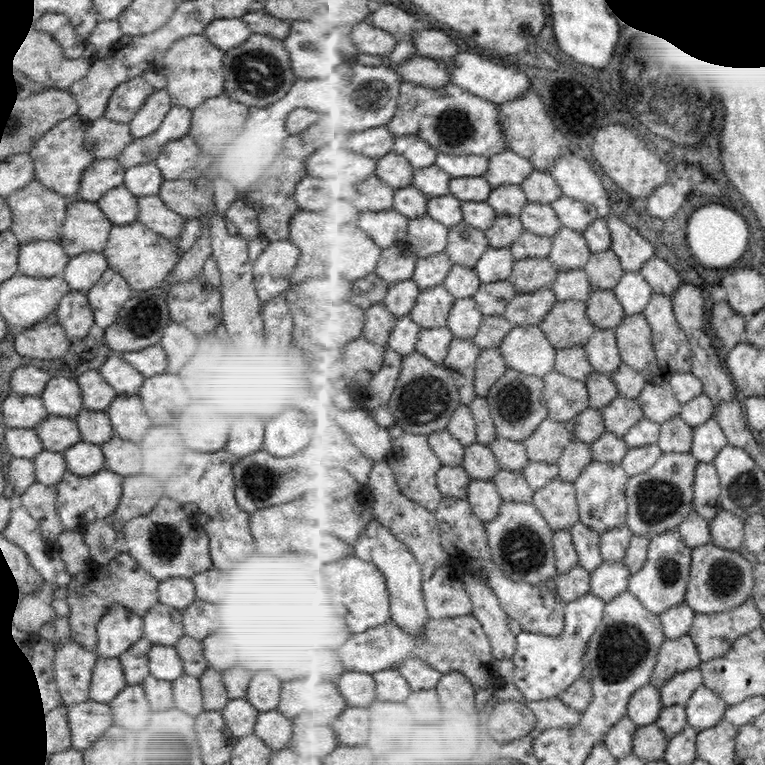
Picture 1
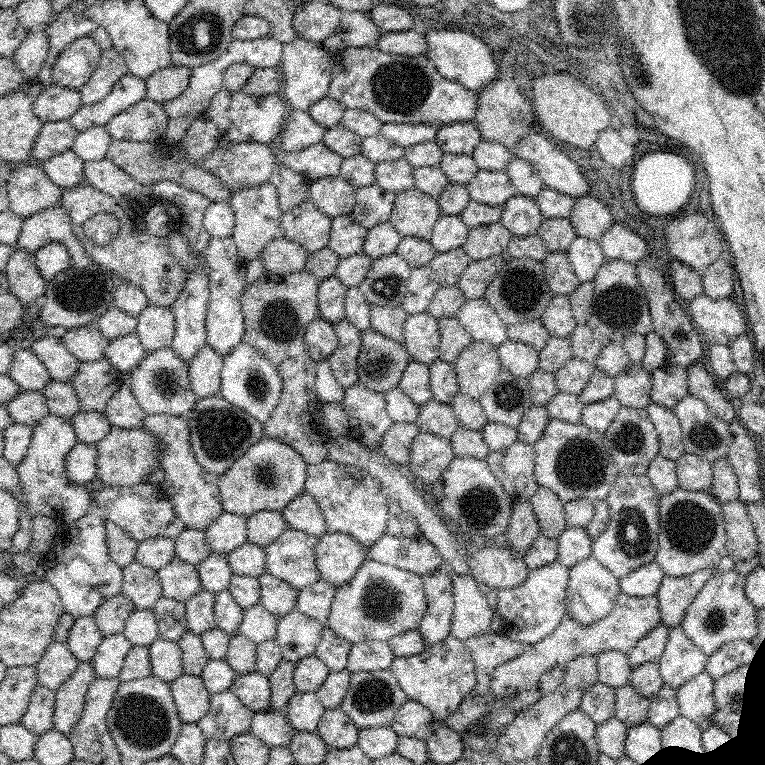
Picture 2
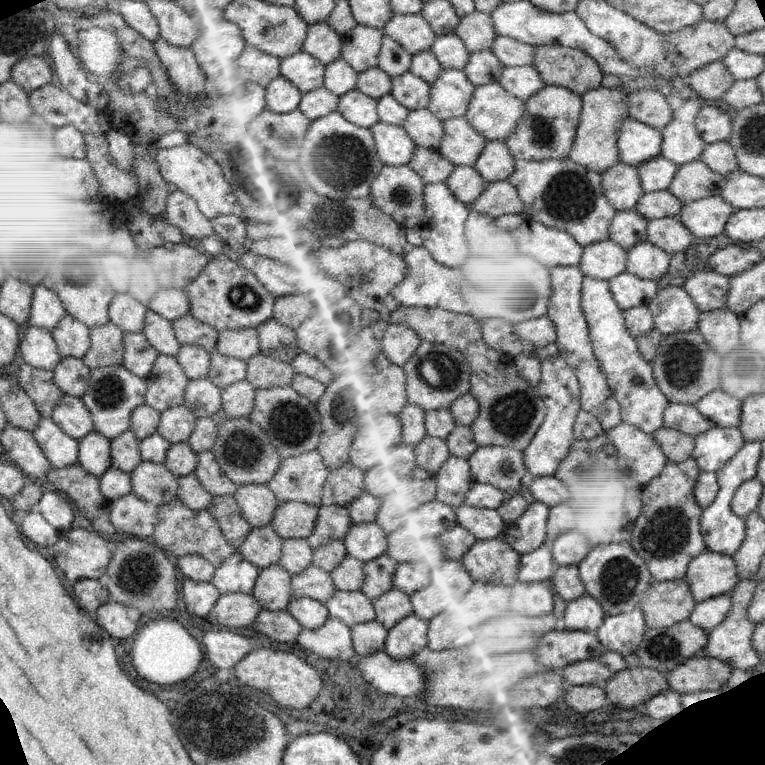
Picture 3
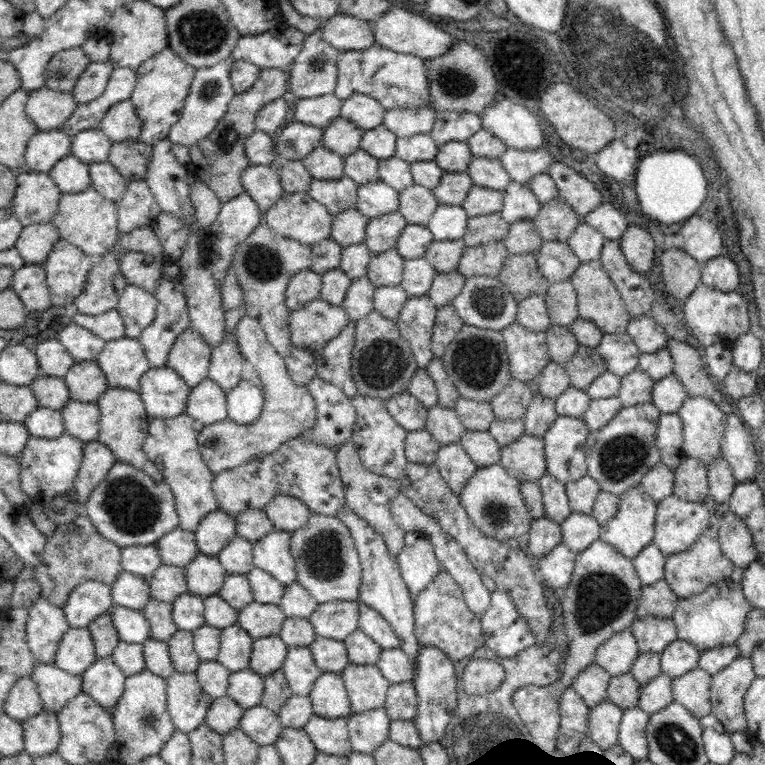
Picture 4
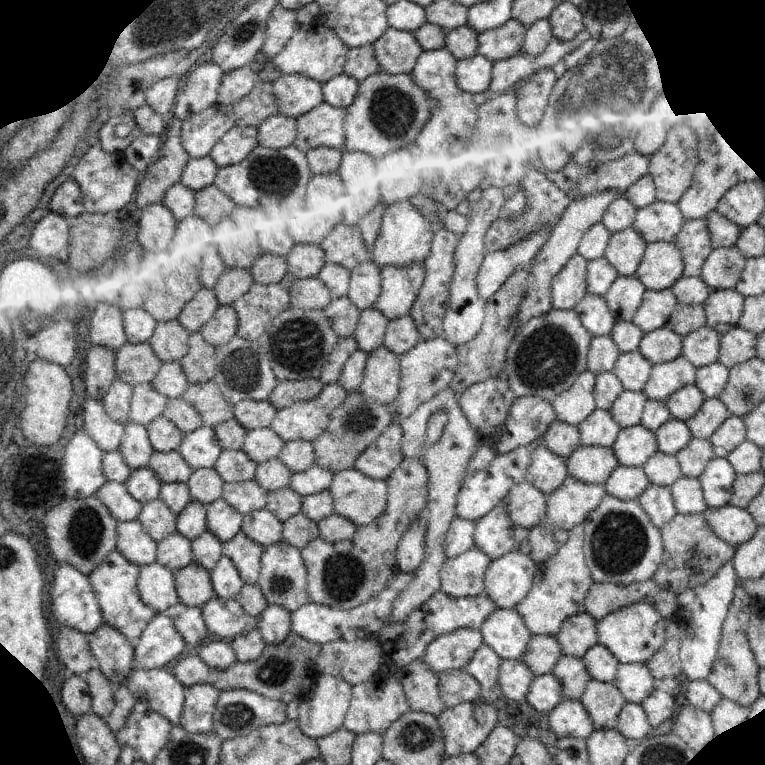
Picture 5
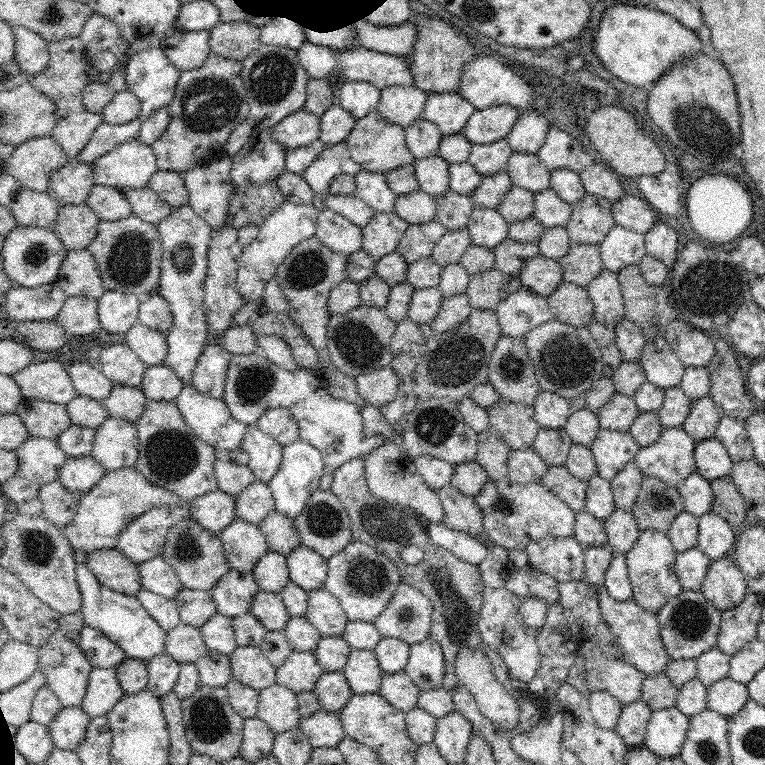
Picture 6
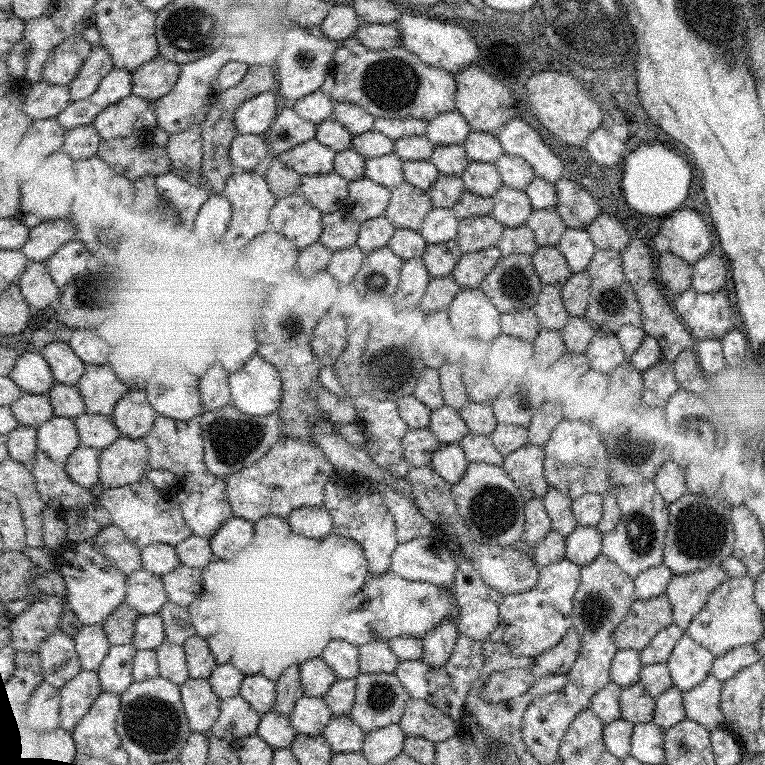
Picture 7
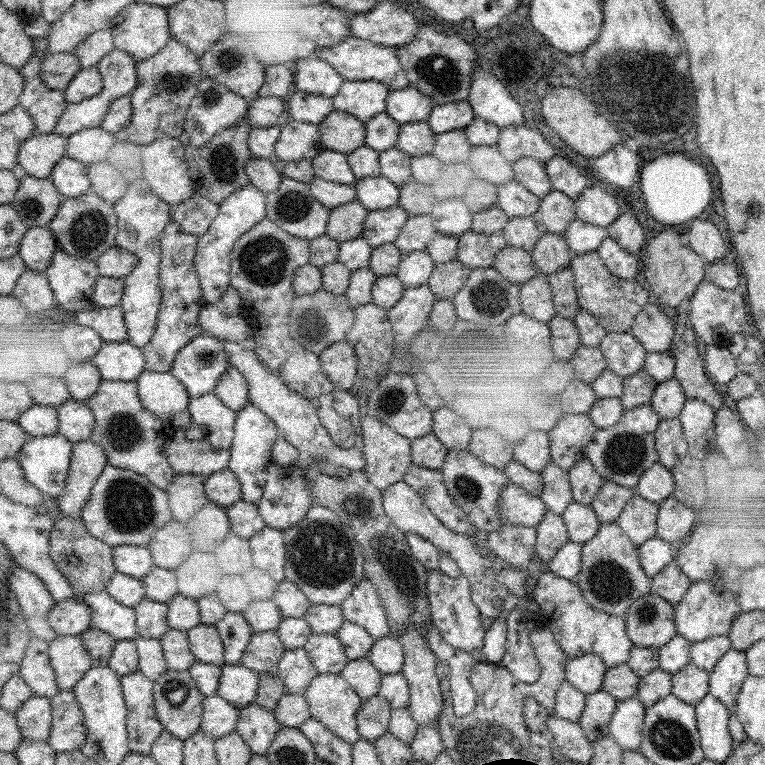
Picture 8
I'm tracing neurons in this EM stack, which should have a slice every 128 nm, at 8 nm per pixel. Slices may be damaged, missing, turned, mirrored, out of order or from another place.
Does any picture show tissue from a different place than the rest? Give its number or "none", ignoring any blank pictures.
none

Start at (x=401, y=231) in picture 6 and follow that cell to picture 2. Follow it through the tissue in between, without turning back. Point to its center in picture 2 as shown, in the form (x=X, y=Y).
(x=349, y=238)

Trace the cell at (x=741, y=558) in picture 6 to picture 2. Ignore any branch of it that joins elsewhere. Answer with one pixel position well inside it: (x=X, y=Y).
(x=675, y=593)

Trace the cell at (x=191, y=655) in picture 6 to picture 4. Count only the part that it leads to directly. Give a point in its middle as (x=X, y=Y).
(x=164, y=628)

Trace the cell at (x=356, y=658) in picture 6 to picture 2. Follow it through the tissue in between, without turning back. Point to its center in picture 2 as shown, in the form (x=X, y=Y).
(x=335, y=651)

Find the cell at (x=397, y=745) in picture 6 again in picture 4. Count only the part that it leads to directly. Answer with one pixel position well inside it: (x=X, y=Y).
(x=330, y=698)

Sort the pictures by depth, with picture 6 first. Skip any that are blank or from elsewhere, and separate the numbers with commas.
6, 3, 8, 5, 4, 1, 7, 2

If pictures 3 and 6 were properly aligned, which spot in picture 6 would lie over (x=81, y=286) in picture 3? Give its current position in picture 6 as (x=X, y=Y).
(x=652, y=578)

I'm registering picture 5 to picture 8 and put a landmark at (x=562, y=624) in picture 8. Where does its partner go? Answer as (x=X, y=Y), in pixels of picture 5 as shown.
(x=446, y=128)

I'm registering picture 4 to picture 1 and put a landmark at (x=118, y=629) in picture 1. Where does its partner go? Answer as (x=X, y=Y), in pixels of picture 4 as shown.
(x=89, y=596)

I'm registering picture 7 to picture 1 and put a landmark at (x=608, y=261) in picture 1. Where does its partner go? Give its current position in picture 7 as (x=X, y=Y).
(x=551, y=212)

